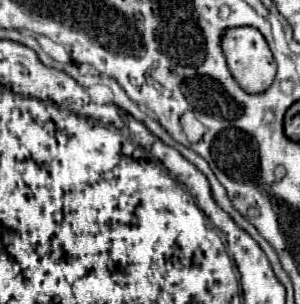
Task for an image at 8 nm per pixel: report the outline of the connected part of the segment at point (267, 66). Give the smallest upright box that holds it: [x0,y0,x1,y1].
[222,26,276,94]

